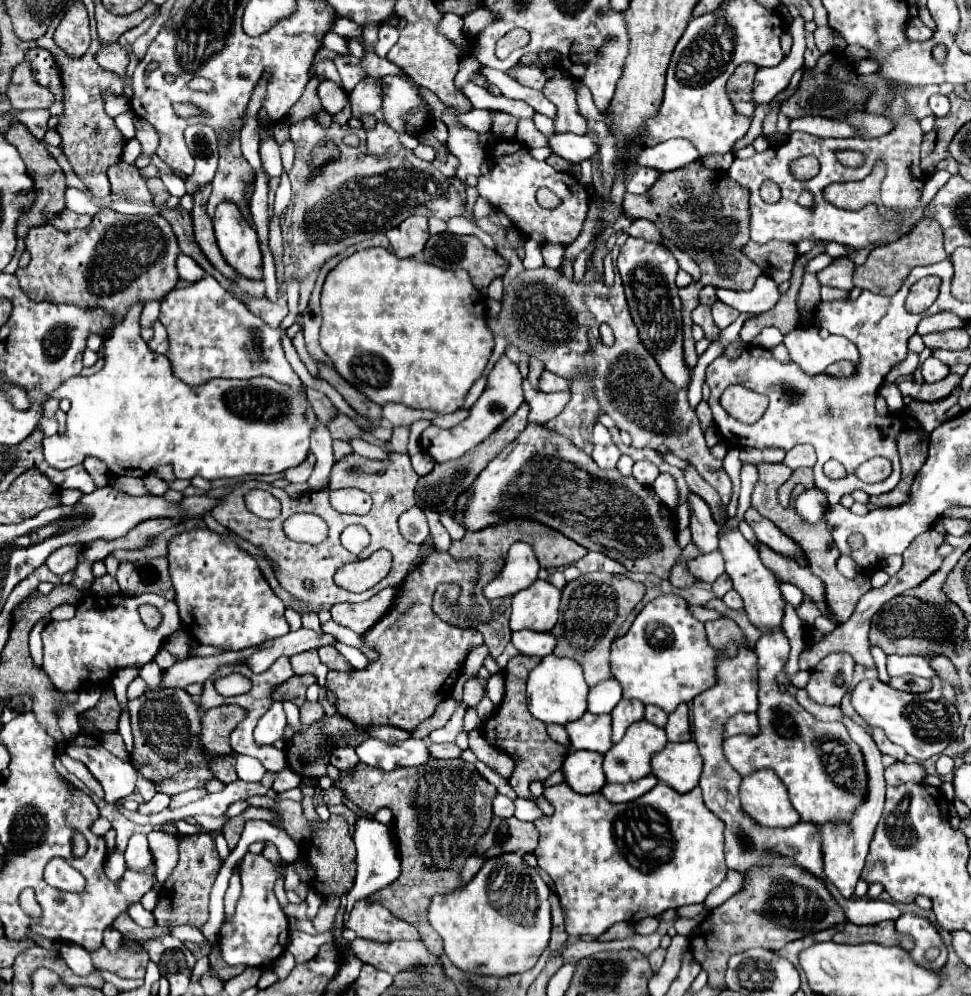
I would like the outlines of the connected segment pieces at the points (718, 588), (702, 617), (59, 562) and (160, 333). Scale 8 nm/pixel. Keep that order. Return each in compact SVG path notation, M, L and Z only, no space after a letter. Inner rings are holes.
M723 573L715 583L713 583L713 593L721 599L727 591L731 591L733 587L731 587L731 581L729 581L729 575L727 573Z
M691 607L693 609L693 615L699 619L699 621L715 621L719 617L723 617L721 613L717 613L715 609L707 609L707 607Z
M79 545L57 549L57 553L51 553L47 559L47 567L51 569L51 573L65 575L65 573L73 571L77 567L77 549L79 549Z
M155 321L151 327L153 327L153 338L147 343L148 347L156 353L165 354L165 351L167 351L165 327L159 321Z

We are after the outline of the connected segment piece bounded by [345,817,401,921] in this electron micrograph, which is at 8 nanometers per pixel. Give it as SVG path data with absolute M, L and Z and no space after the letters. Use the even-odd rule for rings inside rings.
M365 817L357 819L357 829L355 829L355 845L357 845L357 877L355 877L355 885L351 889L351 893L347 895L347 905L345 905L345 921L347 915L351 913L351 907L355 905L355 901L391 885L397 881L397 877L401 875L401 861L399 861L399 851L395 845L391 845L389 841L389 827L385 827L379 821L369 821Z

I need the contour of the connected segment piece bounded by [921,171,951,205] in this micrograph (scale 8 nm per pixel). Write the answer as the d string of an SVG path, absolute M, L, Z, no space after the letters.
M935 171L927 181L925 181L925 187L923 187L923 199L921 203L927 205L929 203L929 195L935 195L947 181L949 181L949 171Z

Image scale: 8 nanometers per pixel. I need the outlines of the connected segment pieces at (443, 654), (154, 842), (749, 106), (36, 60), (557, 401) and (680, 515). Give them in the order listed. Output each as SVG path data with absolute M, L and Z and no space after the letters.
M433 549L433 553L429 553L429 561L425 561L425 565L417 569L417 573L411 571L407 575L393 609L373 629L369 629L369 633L363 635L367 645L373 645L381 653L379 661L371 663L365 671L357 671L357 669L351 673L329 671L325 687L331 689L337 697L335 699L337 713L351 721L357 721L357 725L393 725L405 731L413 731L421 721L425 721L425 717L431 717L437 703L441 703L445 697L451 697L451 687L461 673L461 667L469 651L475 645L483 643L483 635L477 629L471 629L471 627L461 629L461 627L441 621L431 609L433 593L439 583L457 583L461 587L461 593L467 593L467 591L473 591L475 579L477 579L475 559L457 563L451 559L449 553L441 553Z
M152 831L147 836L151 854L154 856L154 870L163 887L165 879L171 875L173 867L177 865L177 837L163 831Z
M749 63L739 65L737 71L727 81L727 93L733 101L733 107L741 115L753 115L753 111L757 107L753 101L753 89L751 89L755 71L757 71L755 65L749 65Z
M35 47L35 49L25 51L25 59L31 63L33 77L37 79L37 83L45 85L51 93L55 93L55 103L49 107L49 111L51 115L59 115L63 109L61 107L61 75L51 53L47 49Z
M525 379L523 391L525 391L525 401L531 407L529 423L539 423L539 425L545 425L553 417L557 417L571 399L571 385L561 393L541 393L541 391L535 391Z
M688 501L683 502L677 507L676 515L677 515L677 529L679 531L689 526L691 507Z

